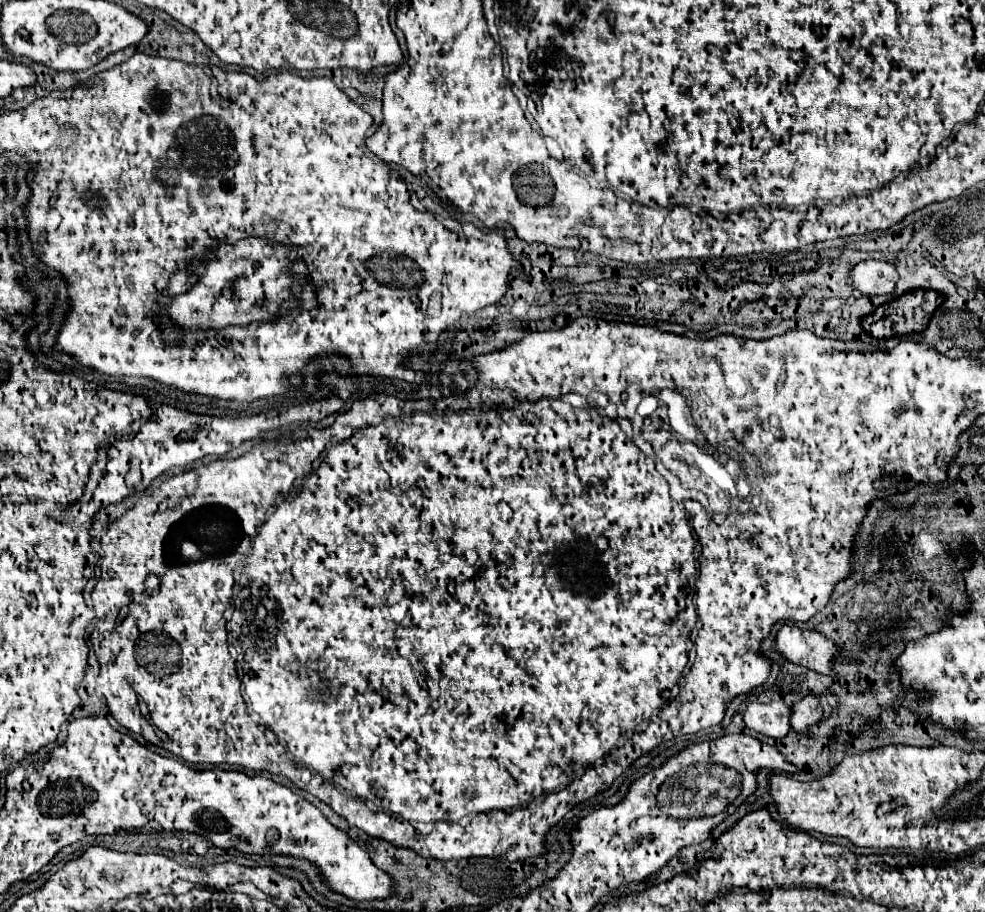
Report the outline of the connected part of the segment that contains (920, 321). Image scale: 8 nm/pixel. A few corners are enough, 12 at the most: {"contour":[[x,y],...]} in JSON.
{"contour":[[913,289],[861,321],[877,339],[921,333],[941,303]]}

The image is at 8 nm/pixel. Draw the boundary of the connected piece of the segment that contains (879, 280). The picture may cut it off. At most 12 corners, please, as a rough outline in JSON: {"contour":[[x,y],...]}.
{"contour":[[867,259],[851,271],[869,297],[893,293],[899,275],[887,261]]}

